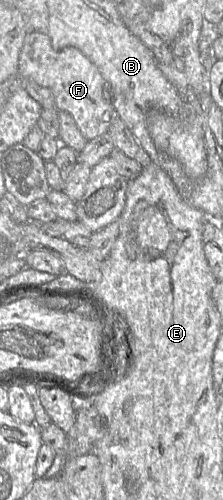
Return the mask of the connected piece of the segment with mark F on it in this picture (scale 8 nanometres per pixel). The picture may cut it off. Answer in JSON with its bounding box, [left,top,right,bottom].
[18,33,117,141]

